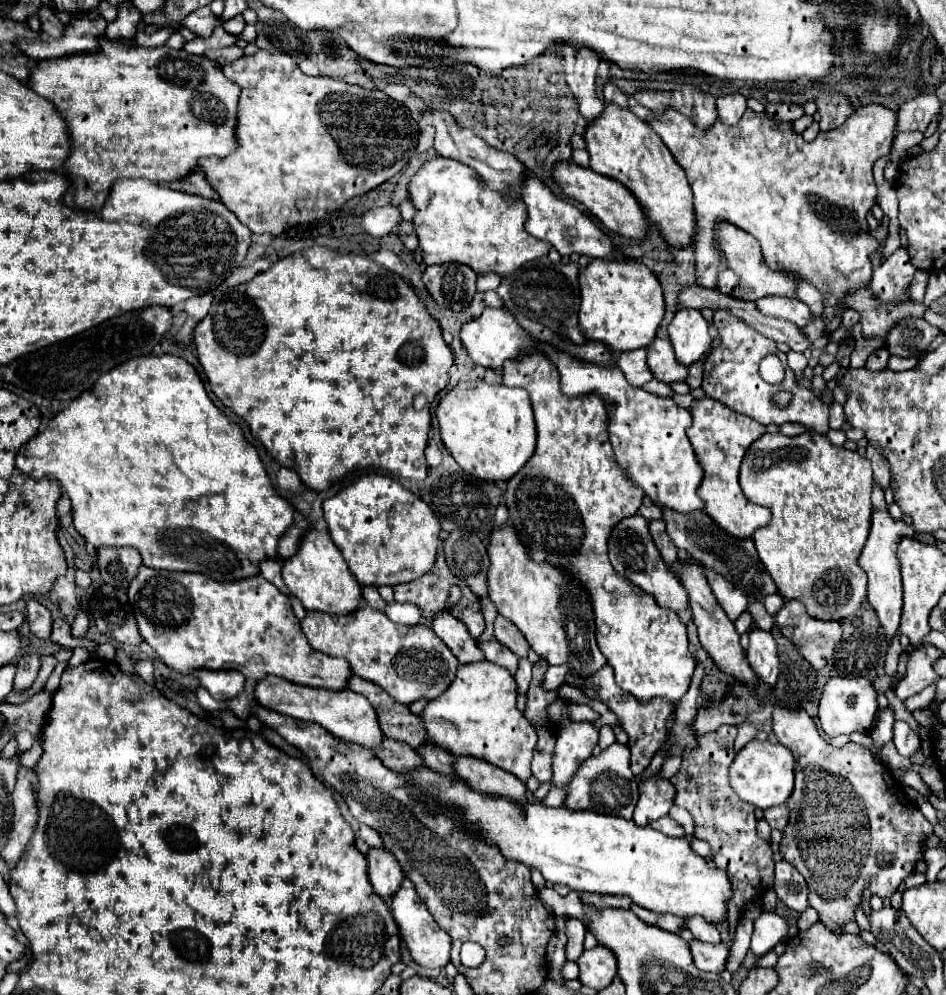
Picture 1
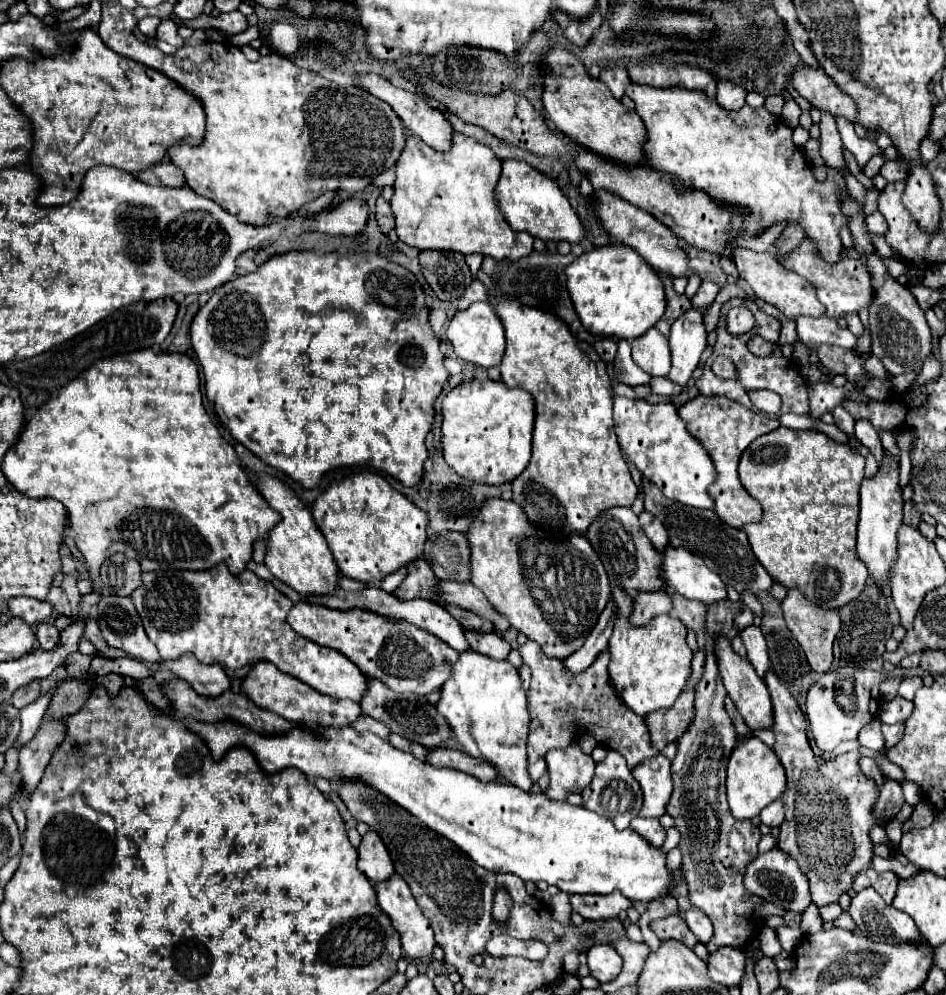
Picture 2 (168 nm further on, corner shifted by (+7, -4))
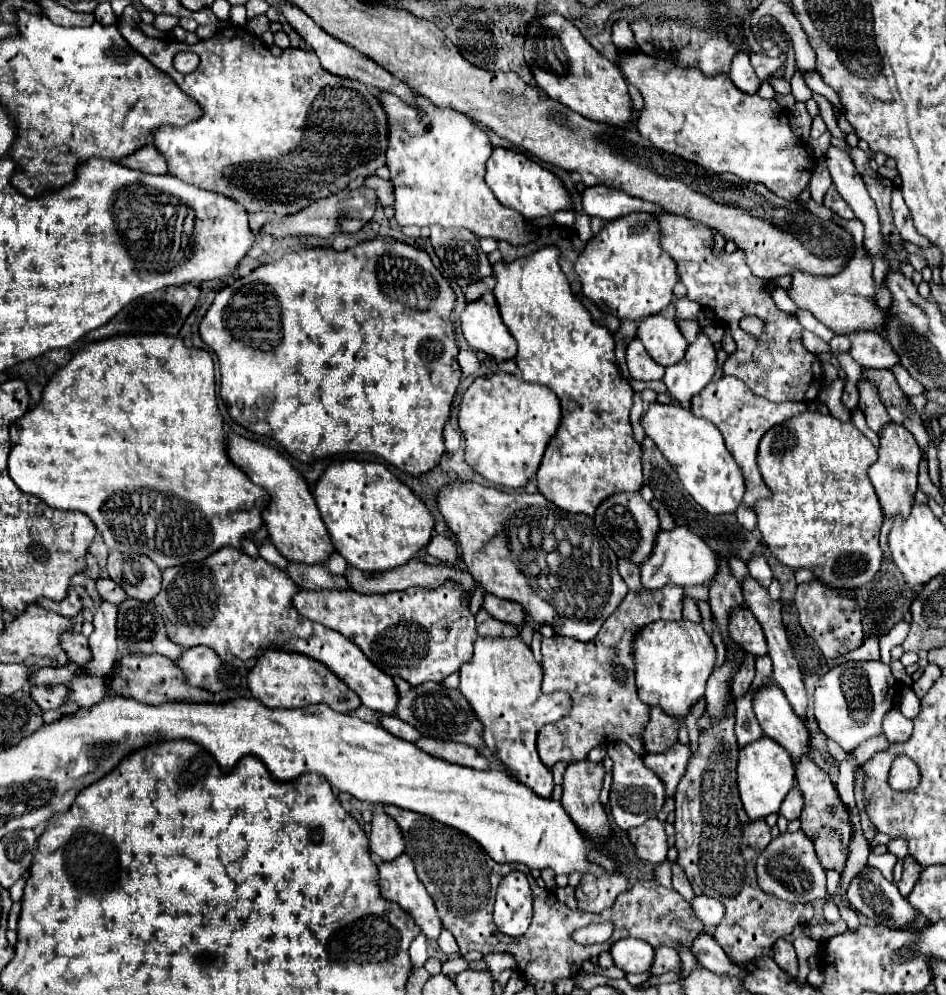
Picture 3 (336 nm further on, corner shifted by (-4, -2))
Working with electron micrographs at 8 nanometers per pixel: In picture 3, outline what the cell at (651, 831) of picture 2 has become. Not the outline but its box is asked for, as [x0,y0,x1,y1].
[628,818,668,864]

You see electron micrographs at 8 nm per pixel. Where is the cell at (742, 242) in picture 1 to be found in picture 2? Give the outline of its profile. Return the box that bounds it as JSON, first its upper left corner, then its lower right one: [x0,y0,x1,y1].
[733,248,825,318]

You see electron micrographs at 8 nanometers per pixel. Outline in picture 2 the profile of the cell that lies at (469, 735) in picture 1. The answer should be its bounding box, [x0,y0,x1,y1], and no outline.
[435,650,533,792]

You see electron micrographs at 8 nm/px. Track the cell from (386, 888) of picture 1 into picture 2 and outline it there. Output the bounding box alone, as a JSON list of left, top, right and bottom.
[357,832,393,882]

